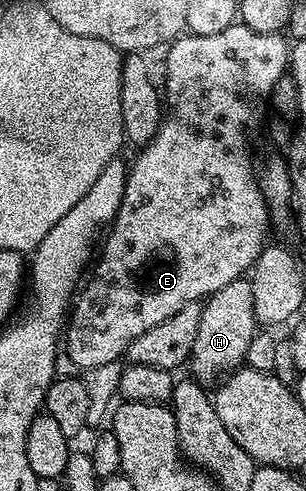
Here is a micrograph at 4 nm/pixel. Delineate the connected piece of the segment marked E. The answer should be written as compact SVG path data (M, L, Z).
M236 23L234 25L230 25L229 27L225 27L225 31L217 31L217 35L197 35L196 33L191 33L190 35L180 35L175 38L174 41L170 42L166 46L165 52L167 52L167 58L163 61L163 81L161 77L161 89L165 94L165 116L163 122L159 125L159 130L157 131L157 135L153 135L153 139L150 143L145 146L142 146L138 150L139 153L135 157L135 162L132 160L130 162L128 171L127 171L127 182L125 183L125 195L121 199L121 207L118 211L115 212L115 220L110 222L109 228L105 233L105 240L102 242L103 245L103 254L98 254L97 264L94 266L95 274L91 277L91 282L88 283L87 286L84 284L82 286L81 292L74 298L73 308L69 313L69 324L65 329L65 349L67 345L67 351L65 351L66 356L71 359L73 364L76 367L76 370L86 371L91 368L99 367L101 364L105 363L113 363L114 361L120 360L126 354L128 347L133 343L133 339L137 339L137 335L145 335L145 331L149 331L152 327L157 327L157 323L165 323L165 319L169 319L173 315L177 315L177 311L181 311L188 305L189 303L193 303L194 301L202 302L204 299L208 297L212 297L214 293L217 291L221 291L221 287L225 287L229 283L233 283L234 281L240 280L250 270L251 266L254 265L255 260L259 258L259 252L265 247L265 242L268 240L267 237L267 221L269 222L269 210L267 208L267 204L265 203L265 199L263 198L263 193L259 190L259 183L257 180L257 169L256 166L251 166L251 149L247 144L251 141L251 129L255 129L259 125L259 120L264 120L265 110L269 105L269 98L271 96L271 92L273 91L273 87L277 83L277 79L281 79L289 69L289 41L286 36L282 32L271 33L271 34L259 34L253 32L250 27L244 25L242 23Z

